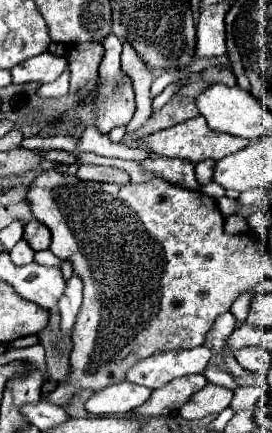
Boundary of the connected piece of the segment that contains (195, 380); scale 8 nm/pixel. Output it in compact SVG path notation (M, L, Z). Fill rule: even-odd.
M186 375L182 379L174 379L174 383L168 383L166 387L160 387L158 391L152 391L148 401L134 409L136 415L142 417L158 417L168 415L172 411L178 411L186 399L202 387L202 383L208 383L204 375Z

